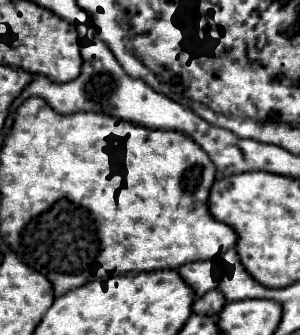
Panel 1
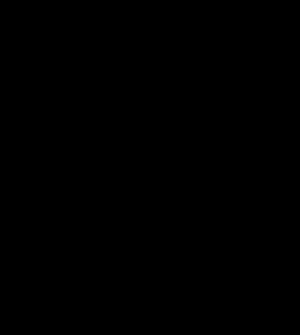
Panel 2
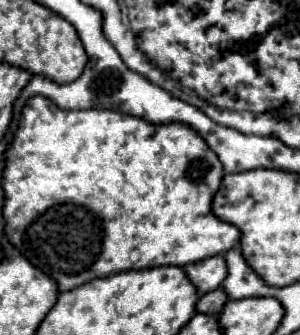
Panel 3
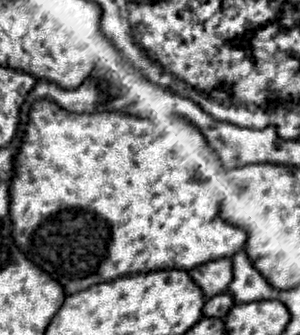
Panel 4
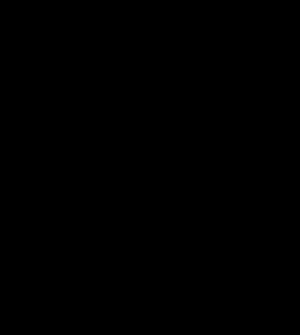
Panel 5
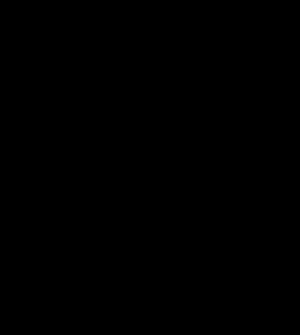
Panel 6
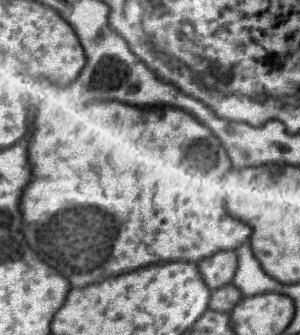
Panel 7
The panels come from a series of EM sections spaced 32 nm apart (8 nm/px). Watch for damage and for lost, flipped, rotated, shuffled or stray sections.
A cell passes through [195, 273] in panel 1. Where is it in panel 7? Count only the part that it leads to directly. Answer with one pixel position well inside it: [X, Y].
[218, 270]

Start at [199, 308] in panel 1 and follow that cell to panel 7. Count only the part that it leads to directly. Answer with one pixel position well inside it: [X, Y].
[225, 299]

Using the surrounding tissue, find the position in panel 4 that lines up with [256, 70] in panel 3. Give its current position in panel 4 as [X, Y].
[252, 66]

